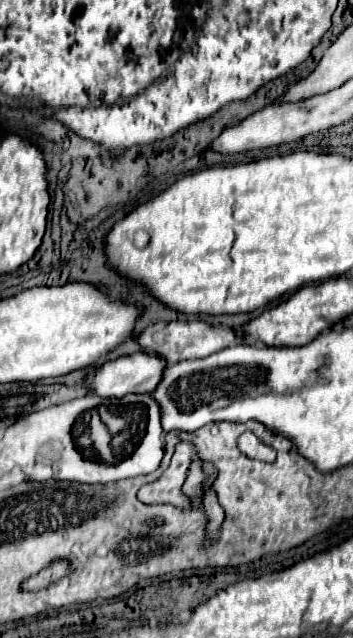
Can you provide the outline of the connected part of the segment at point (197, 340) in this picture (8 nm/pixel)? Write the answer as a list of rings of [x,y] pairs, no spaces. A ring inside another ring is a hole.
[[[194,320],[194,322],[158,322],[150,328],[146,328],[140,336],[138,336],[138,344],[144,348],[144,352],[148,354],[158,354],[162,358],[166,358],[170,364],[180,362],[180,360],[188,360],[188,358],[206,358],[218,350],[224,350],[226,346],[230,346],[234,340],[242,340],[242,336],[228,326],[222,324],[206,324],[202,320]]]

